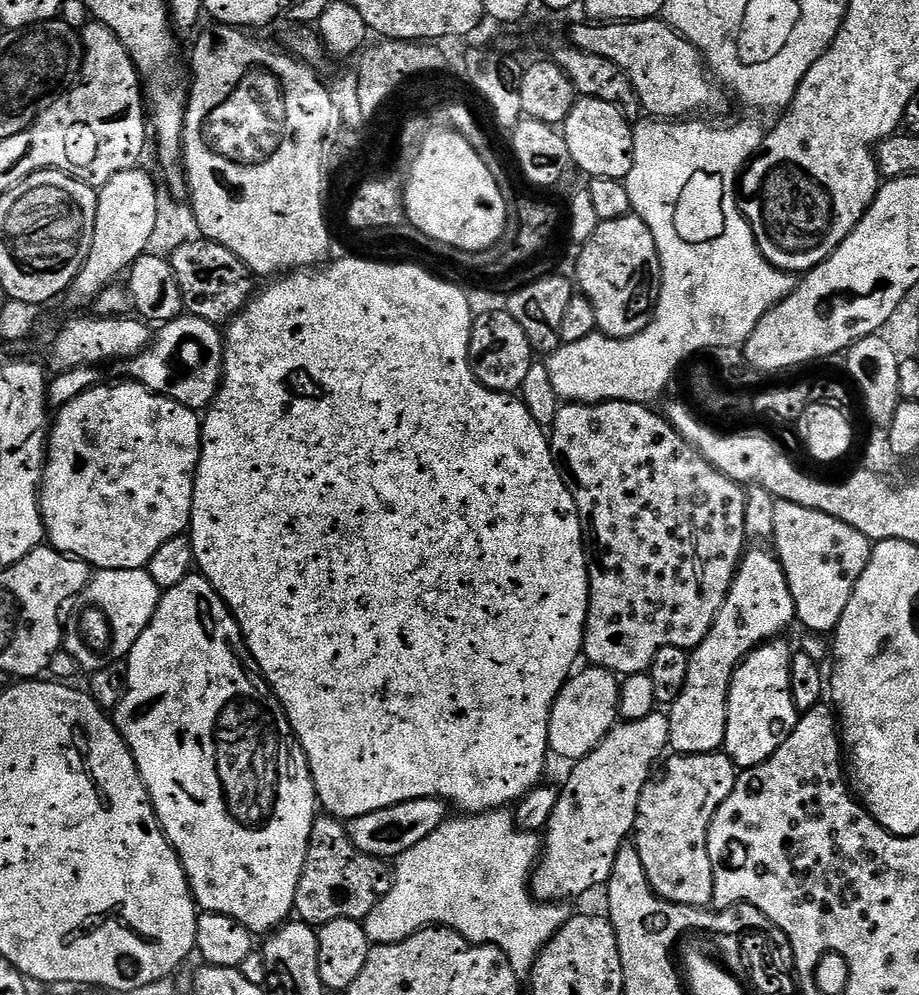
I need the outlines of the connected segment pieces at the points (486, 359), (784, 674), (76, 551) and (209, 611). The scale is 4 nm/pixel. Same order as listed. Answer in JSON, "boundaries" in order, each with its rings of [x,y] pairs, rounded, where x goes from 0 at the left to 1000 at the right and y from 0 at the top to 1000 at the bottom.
{"boundaries":[[[[552,313],[515,321],[509,355],[511,368],[520,384],[539,394],[565,395],[568,384],[572,384],[572,376],[581,365],[581,355],[577,340],[572,340],[572,332],[568,332],[568,328],[564,328],[564,324],[559,324]]],[[[852,642],[837,643],[820,652],[811,663],[806,663],[801,676],[797,678],[797,688],[792,694],[792,721],[790,722],[790,742],[786,753],[789,760],[797,763],[802,773],[819,772],[829,766],[834,766],[860,742],[864,734],[868,717],[864,710],[864,697],[860,691],[860,671],[864,651],[852,647]]],[[[151,384],[138,385],[123,390],[102,389],[70,407],[60,415],[50,442],[44,516],[51,546],[62,555],[91,563],[104,573],[160,572],[175,549],[185,541],[201,538],[209,526],[219,419],[210,411],[172,397]]],[[[207,577],[198,585],[194,585],[194,589],[182,592],[175,598],[168,621],[162,625],[161,632],[150,641],[150,645],[146,645],[137,666],[139,696],[124,714],[124,727],[150,770],[150,778],[159,790],[165,813],[170,815],[176,834],[198,866],[214,914],[218,917],[246,919],[263,927],[263,931],[271,933],[275,939],[299,937],[319,920],[322,912],[322,895],[333,866],[337,834],[346,823],[346,805],[333,758],[316,730],[305,704],[296,695],[295,687],[287,682],[270,655],[259,625],[252,620],[251,613],[244,608],[244,602],[233,593],[231,586],[223,579]]]]}

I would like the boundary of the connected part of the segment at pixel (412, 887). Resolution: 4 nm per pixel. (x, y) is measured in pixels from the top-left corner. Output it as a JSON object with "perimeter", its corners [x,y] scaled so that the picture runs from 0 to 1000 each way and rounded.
{"perimeter":[[[553,814],[501,818],[495,822],[484,823],[472,838],[459,842],[455,850],[446,850],[442,858],[430,861],[427,889],[420,903],[394,927],[400,948],[432,949],[460,933],[491,933],[513,949],[531,949],[546,955],[563,979],[578,978],[588,956],[620,923],[613,908],[584,905],[579,898],[579,876],[590,859],[589,841],[563,832],[561,821]]]}

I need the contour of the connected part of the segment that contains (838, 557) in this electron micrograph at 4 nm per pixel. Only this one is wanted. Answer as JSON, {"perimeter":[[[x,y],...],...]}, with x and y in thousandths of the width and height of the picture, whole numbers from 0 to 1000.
{"perimeter":[[[844,504],[842,533],[839,542],[844,545],[842,558],[855,577],[860,597],[864,601],[866,623],[884,635],[909,636],[916,617],[938,573],[949,560],[950,544],[945,543],[929,529],[894,517],[894,513],[877,513],[864,505]]]}

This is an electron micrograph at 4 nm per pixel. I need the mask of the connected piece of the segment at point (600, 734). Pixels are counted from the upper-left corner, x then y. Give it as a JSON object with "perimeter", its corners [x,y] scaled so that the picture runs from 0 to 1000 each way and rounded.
{"perimeter":[[[643,669],[633,671],[619,682],[607,697],[607,702],[601,708],[601,717],[596,727],[597,755],[604,761],[607,759],[618,764],[617,766],[626,766],[637,761],[638,758],[644,757],[670,731],[675,719],[676,684],[672,682],[671,676],[662,675],[658,671],[645,671]]]}

